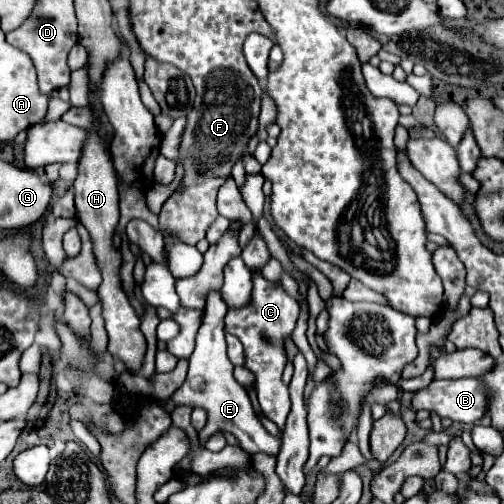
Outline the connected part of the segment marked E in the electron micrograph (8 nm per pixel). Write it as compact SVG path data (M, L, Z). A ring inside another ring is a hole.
M212 291L208 295L206 301L206 315L202 319L202 325L196 333L196 349L190 355L190 367L188 367L188 377L182 383L182 387L172 395L172 399L176 401L176 405L190 405L190 407L202 407L208 411L208 423L206 427L198 433L200 445L205 446L206 439L210 435L214 435L216 431L228 431L234 433L234 437L238 439L240 447L248 453L248 455L256 455L256 453L268 453L268 455L278 455L280 451L280 437L270 435L262 423L258 421L250 397L244 391L244 387L240 383L236 383L232 369L234 365L230 363L228 355L226 355L226 341L224 341L224 315L226 315L228 307L224 305L222 297L218 291Z

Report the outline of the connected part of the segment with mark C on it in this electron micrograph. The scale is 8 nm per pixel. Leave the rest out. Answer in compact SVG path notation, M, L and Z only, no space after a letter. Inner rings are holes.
M252 273L254 291L252 301L242 309L230 309L226 315L226 331L236 335L244 347L244 367L256 375L256 393L262 413L272 419L283 434L284 421L291 409L288 385L282 381L282 371L286 365L284 339L296 327L298 319L298 303L292 299L282 287L274 287L260 273ZM268 337L270 341L266 341Z

